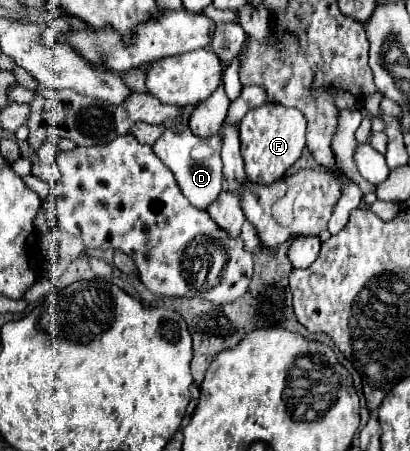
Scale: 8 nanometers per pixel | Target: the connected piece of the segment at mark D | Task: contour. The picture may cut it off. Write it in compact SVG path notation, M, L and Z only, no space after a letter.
M176 124L172 128L166 128L166 132L162 132L162 136L152 146L154 154L160 156L166 168L170 168L170 172L174 174L186 200L200 210L206 210L222 190L224 174L222 174L222 160L220 160L220 138L222 134L200 140L192 134L192 130L186 124Z

